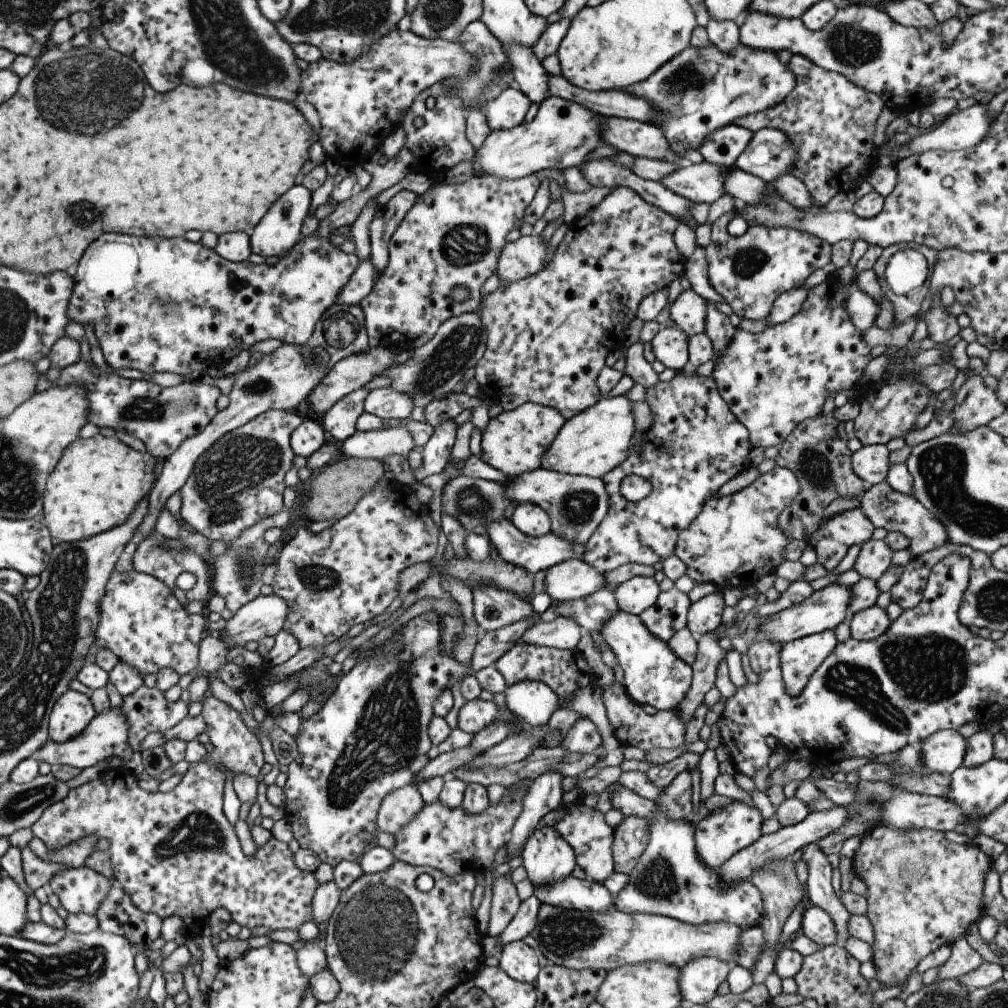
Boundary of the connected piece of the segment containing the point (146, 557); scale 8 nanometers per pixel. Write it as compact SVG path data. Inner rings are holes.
M153 532L136 544L136 549L131 557L133 570L155 577L165 584L165 586L168 586L170 590L175 586L175 578L177 578L181 572L189 572L189 574L195 578L195 583L191 589L186 590L187 600L204 600L201 602L205 604L209 596L212 595L209 574L207 574L205 563L199 555L195 555L190 551L184 553L182 551L163 552L163 550L159 548L159 543L163 539L164 538Z

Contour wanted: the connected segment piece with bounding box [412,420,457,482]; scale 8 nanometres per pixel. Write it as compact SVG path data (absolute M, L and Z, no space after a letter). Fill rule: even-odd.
M453 420L443 421L434 426L434 432L427 442L421 447L422 464L412 471L416 482L430 474L439 474L445 468L451 446L455 442L455 430L457 426Z

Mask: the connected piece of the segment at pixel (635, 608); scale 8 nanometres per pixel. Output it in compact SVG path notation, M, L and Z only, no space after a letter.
M634 576L618 584L612 593L619 609L638 615L655 602L660 592L653 577Z

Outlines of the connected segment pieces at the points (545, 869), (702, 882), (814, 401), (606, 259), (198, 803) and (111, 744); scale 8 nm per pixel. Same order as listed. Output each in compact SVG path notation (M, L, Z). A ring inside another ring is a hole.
M553 826L534 828L522 851L522 866L527 880L534 886L556 883L572 874L576 860L573 849L558 835Z
M617 785L608 796L609 808L619 810L625 817L637 815L650 820L645 850L628 872L627 884L613 896L612 906L624 913L663 915L692 925L717 921L738 927L759 925L762 916L760 892L747 880L723 889L715 870L708 869L697 856L694 828L687 819L671 821L664 816L663 811L658 810L653 801L622 785Z
M832 272L820 284L815 285L807 291L805 300L802 302L801 308L789 320L782 323L773 324L761 333L749 333L742 329L736 328L732 334L731 340L728 345L720 352L720 355L714 360L714 365L710 377L716 384L720 397L725 401L733 416L747 429L748 439L750 445L754 448L761 446L767 448L769 446L777 446L781 444L787 435L799 424L802 420L808 418L815 418L821 414L821 406L823 400L829 395L835 395L840 390L853 390L859 388L859 379L865 365L871 357L869 356L869 348L865 346L861 339L860 332L849 322L849 317L844 309L844 302L848 295L848 288L839 284L835 272Z
M613 187L609 196L605 198L605 202L607 200L613 200L613 206L611 206L613 216L603 218L603 222L589 222L587 220L587 224L583 228L577 228L574 224L570 225L545 268L514 283L499 283L494 292L480 298L480 304L475 312L476 315L479 315L487 334L485 350L473 366L475 368L474 377L481 392L492 396L503 411L511 410L523 403L535 403L554 408L566 421L578 412L593 406L601 398L596 378L604 365L606 354L617 350L625 343L625 330L627 330L631 320L636 317L636 308L639 302L648 294L666 288L669 282L684 272L683 256L674 245L674 230L679 224L676 218L656 206L647 204L635 191L625 187Z
M212 696L205 697L202 702L202 709L200 712L203 717L204 723L206 724L205 733L209 737L209 742L213 745L213 752L207 754L207 760L205 762L199 762L190 764L189 769L183 774L179 783L169 792L162 793L147 792L141 789L137 785L136 777L127 769L107 769L102 772L96 779L89 782L83 783L80 786L69 789L67 796L62 798L60 801L49 805L42 813L39 818L29 827L32 832L32 836L36 836L43 842L47 850L54 851L58 848L64 847L66 844L81 838L88 834L97 835L99 839L107 838L109 840L108 853L110 856L110 866L112 868L112 876L115 878L115 883L121 885L121 888L127 893L133 906L138 908L144 913L156 914L161 920L171 915L178 916L182 920L183 928L193 939L196 939L197 931L203 924L207 924L206 918L217 909L225 909L230 916L230 920L237 922L239 926L245 926L245 928L257 928L257 926L265 926L270 930L297 930L303 922L313 922L312 910L311 910L311 899L314 890L318 887L315 875L312 872L305 872L299 870L294 865L293 853L289 851L289 848L285 843L279 842L276 838L271 837L262 846L256 846L256 850L251 856L246 856L239 847L239 840L235 836L233 827L225 819L223 811L221 810L221 797L223 794L223 784L225 784L225 776L221 770L218 770L213 762L223 764L225 768L229 769L229 772L234 774L248 774L249 776L255 777L259 772L263 763L266 762L263 759L263 753L261 752L261 745L257 740L257 737L251 732L248 732L243 725L240 714L233 708L229 707L225 702L219 701Z
M107 707L103 712L98 712L89 724L76 736L64 743L54 743L47 740L34 754L37 762L45 761L51 765L69 765L80 771L87 766L93 766L105 758L119 756L124 761L132 758L133 750L129 746L127 733L128 722L124 712L117 708Z

